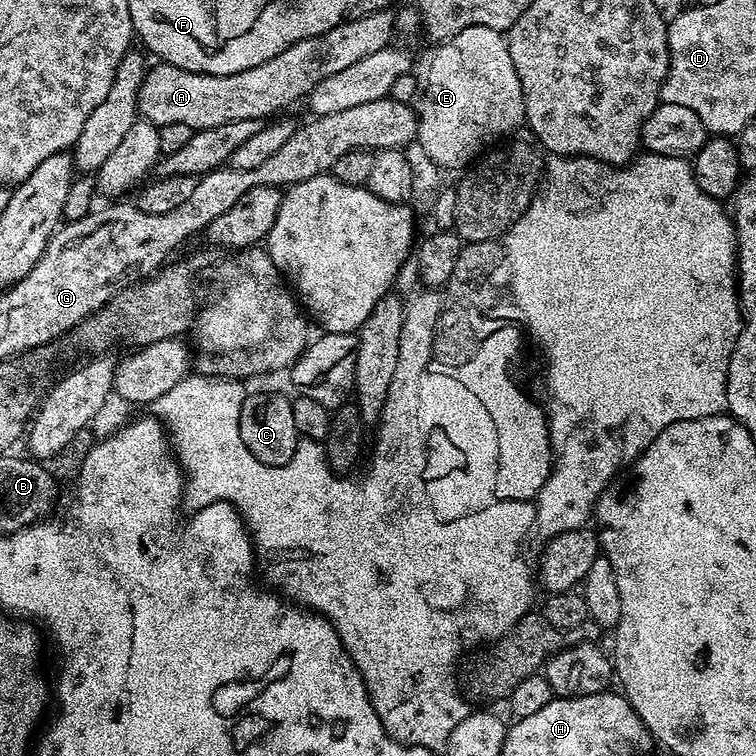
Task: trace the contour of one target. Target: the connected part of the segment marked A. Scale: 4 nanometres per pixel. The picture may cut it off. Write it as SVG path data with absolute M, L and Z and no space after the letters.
M389 10L357 15L356 20L345 18L338 26L326 30L326 34L294 42L294 46L282 50L282 54L274 54L270 62L250 66L250 70L238 70L238 74L202 74L182 70L173 64L153 63L144 76L142 90L138 90L139 115L157 126L182 122L194 130L222 126L222 122L242 122L242 118L267 121L283 113L280 111L290 107L295 100L303 101L314 86L326 82L330 74L338 74L346 70L346 66L354 66L358 58L366 58L366 54L389 47L393 43L396 14Z

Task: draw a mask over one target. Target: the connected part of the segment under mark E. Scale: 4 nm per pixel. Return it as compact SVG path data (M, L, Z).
M472 26L460 31L454 38L431 45L430 49L424 51L420 58L417 57L414 66L414 75L419 82L417 92L417 145L420 144L423 152L436 164L442 168L465 169L471 165L486 149L495 145L498 141L505 139L510 132L514 131L519 125L525 123L525 98L522 94L521 82L518 81L517 71L514 69L514 62L511 61L510 50L507 37L492 27Z

